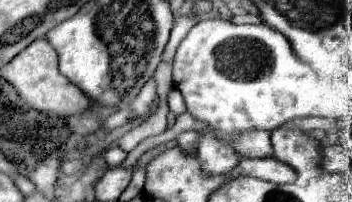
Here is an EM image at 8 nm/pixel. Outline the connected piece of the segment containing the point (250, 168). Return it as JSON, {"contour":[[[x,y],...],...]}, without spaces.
{"contour":[[[242,158],[242,162],[236,166],[232,172],[236,174],[248,174],[258,180],[266,180],[272,184],[286,184],[296,180],[296,172],[288,166],[278,162],[276,158],[262,158],[262,160],[252,160],[252,158]]]}

